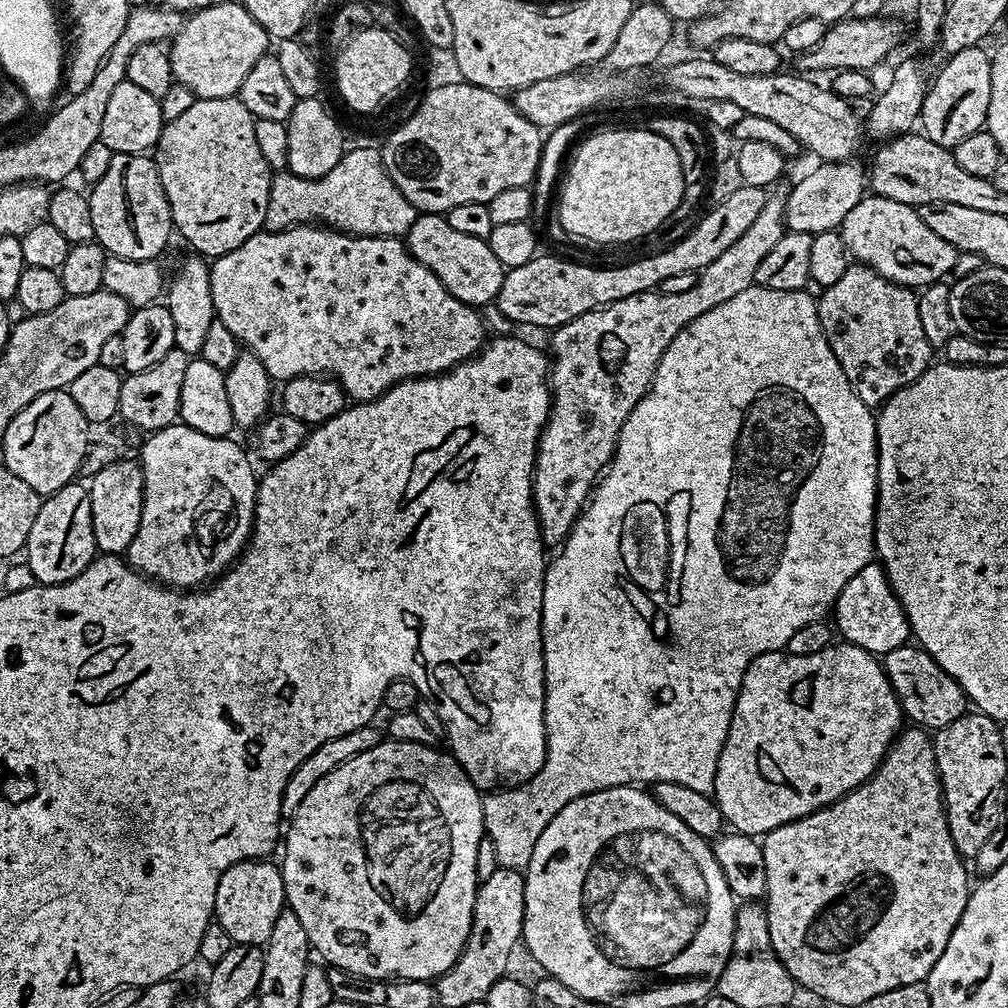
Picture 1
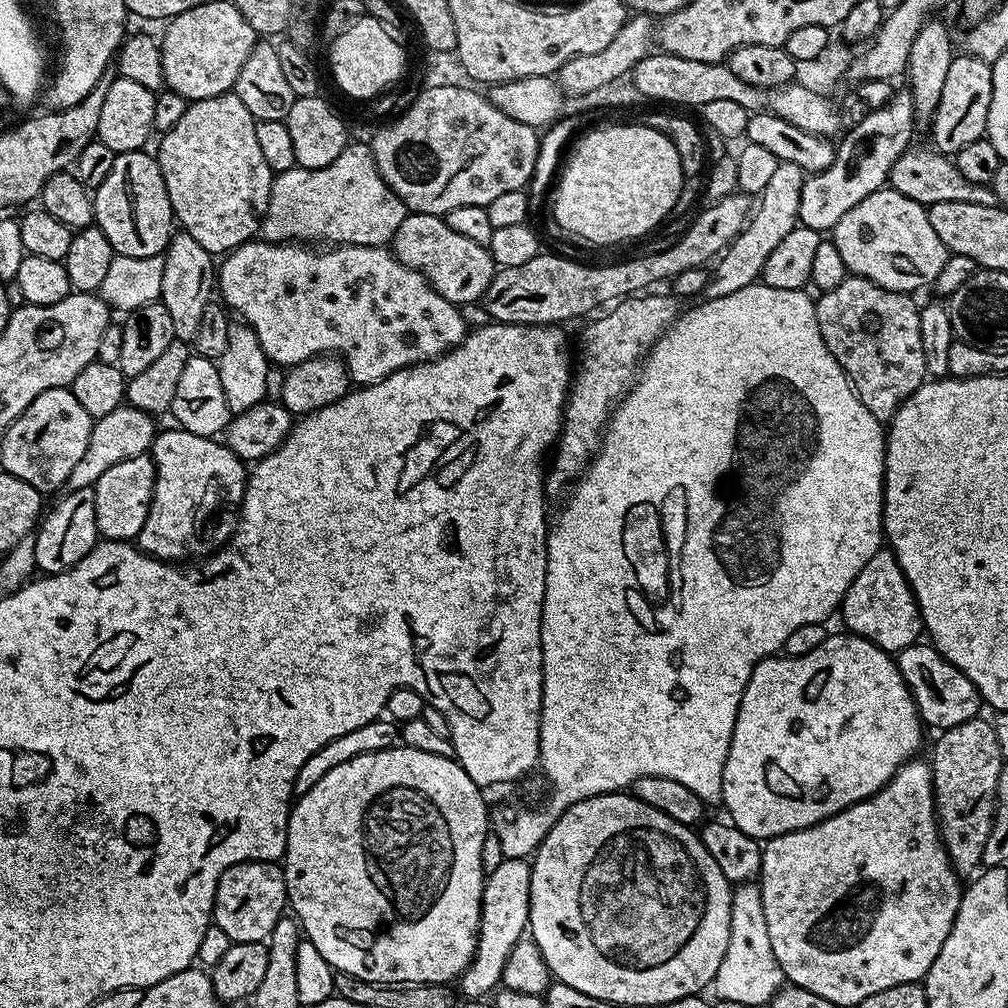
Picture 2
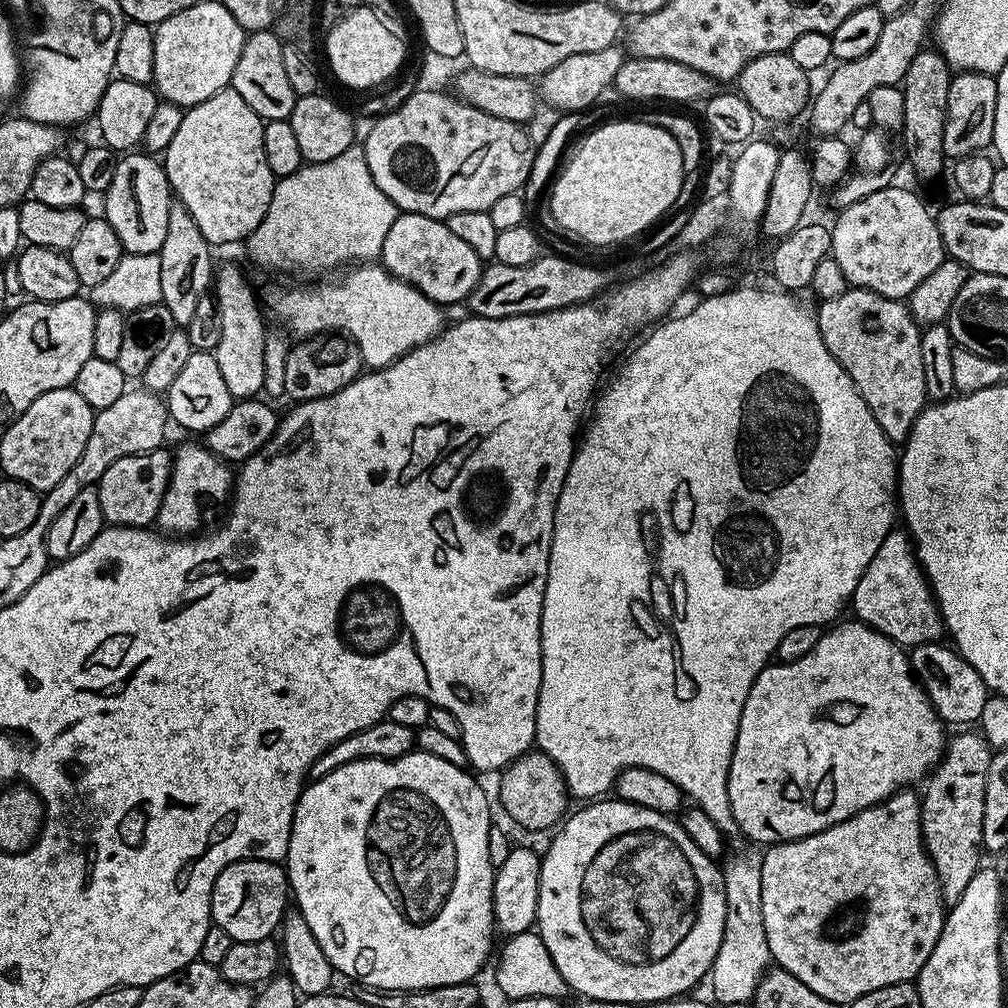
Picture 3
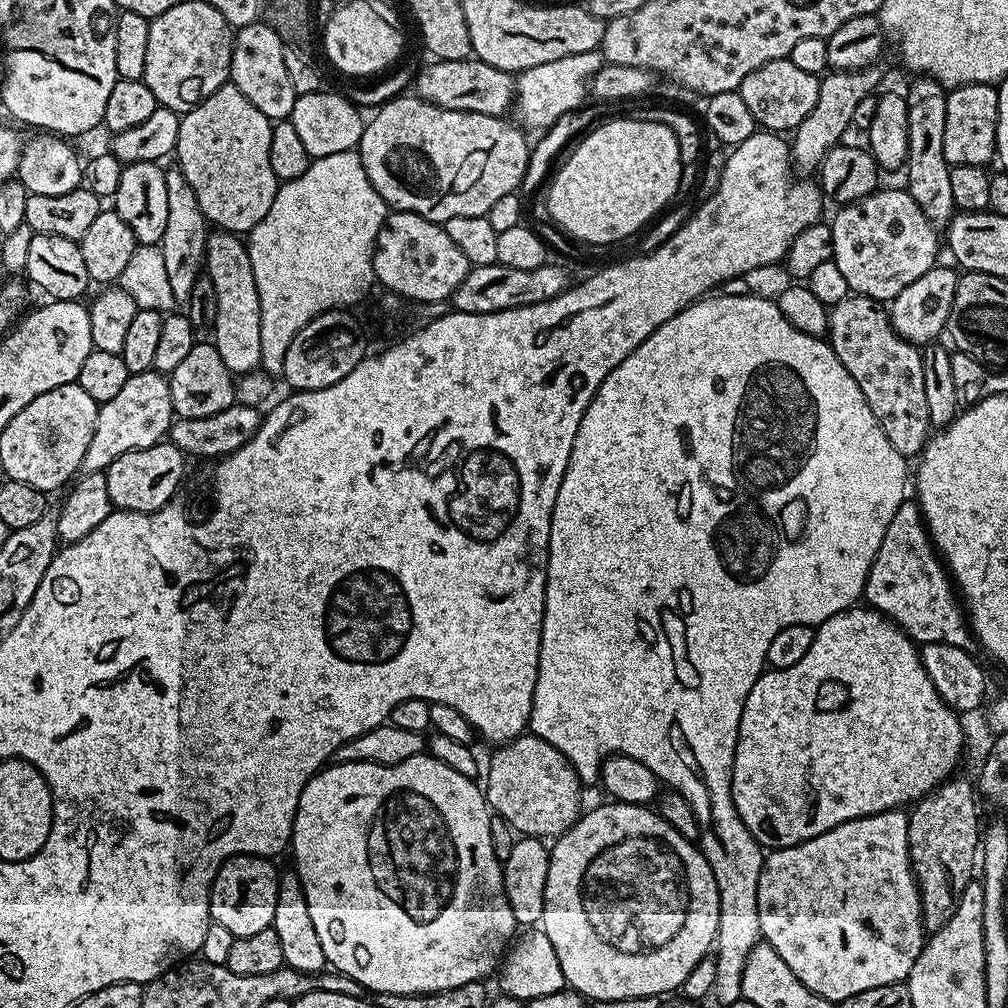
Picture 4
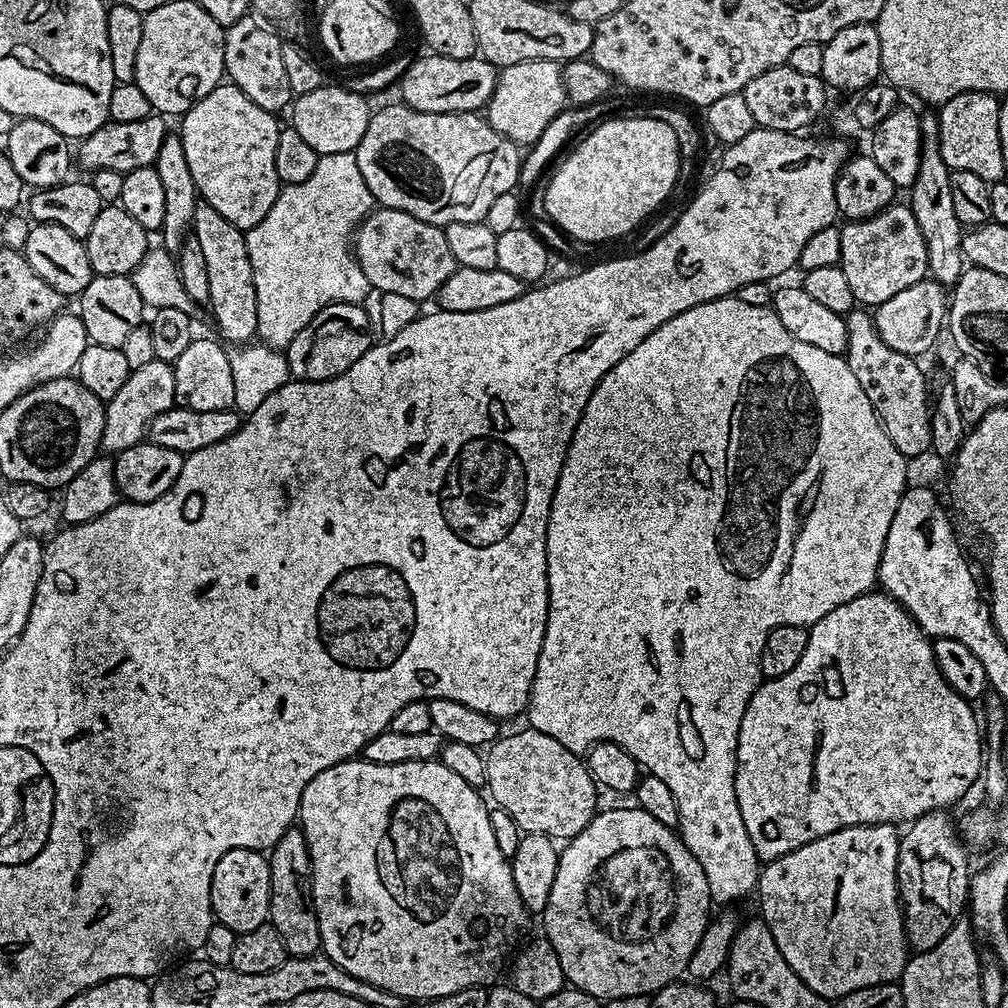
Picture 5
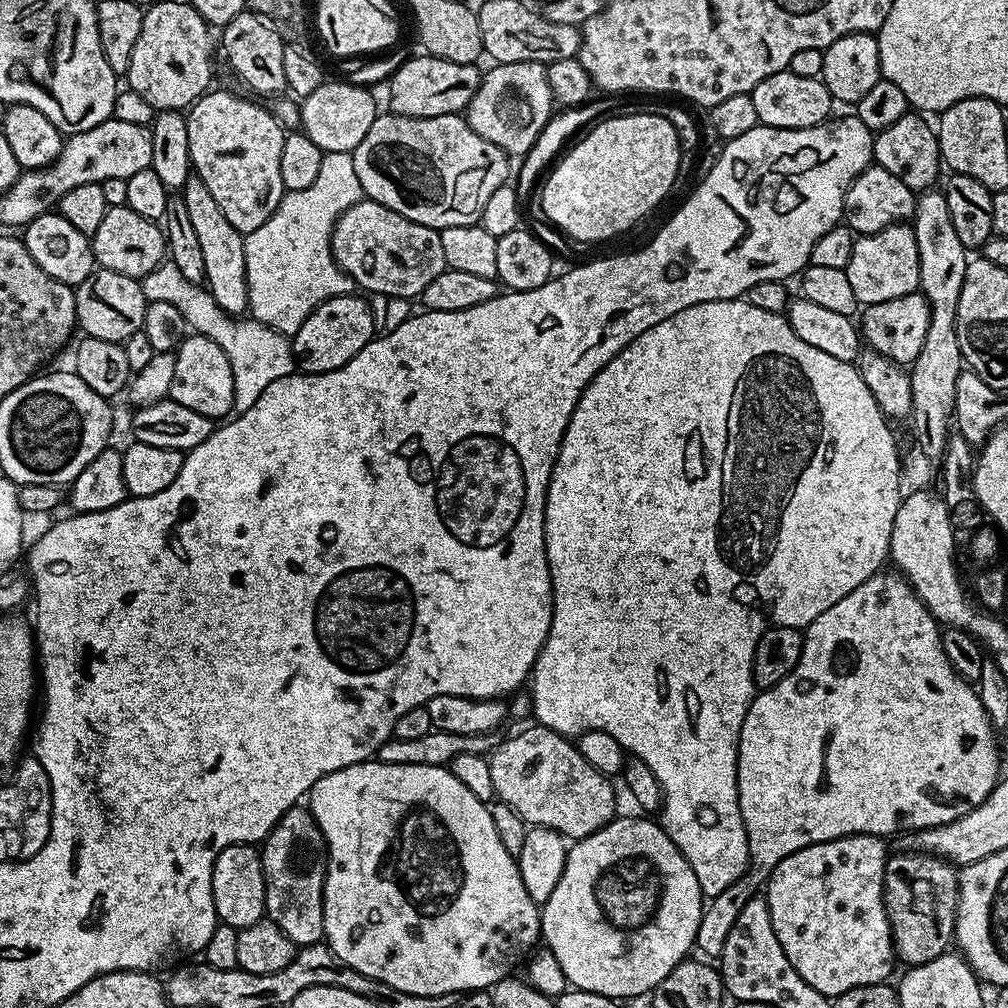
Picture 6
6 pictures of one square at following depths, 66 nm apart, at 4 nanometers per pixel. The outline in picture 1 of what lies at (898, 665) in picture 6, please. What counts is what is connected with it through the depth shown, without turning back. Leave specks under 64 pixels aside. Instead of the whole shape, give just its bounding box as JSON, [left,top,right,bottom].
[714,642,902,838]

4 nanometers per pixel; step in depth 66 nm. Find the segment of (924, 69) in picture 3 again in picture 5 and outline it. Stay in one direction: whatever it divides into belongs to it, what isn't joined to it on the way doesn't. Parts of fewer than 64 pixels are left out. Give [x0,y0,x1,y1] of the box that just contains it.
[910,110,966,286]

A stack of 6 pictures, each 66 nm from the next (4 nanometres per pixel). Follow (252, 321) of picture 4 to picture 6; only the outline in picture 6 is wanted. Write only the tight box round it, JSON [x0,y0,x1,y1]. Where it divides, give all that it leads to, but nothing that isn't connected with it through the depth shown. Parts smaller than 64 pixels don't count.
[182,174,247,314]

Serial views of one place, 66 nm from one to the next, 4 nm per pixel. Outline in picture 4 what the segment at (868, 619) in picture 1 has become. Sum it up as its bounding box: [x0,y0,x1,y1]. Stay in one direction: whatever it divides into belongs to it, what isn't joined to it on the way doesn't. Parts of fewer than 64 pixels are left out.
[863,502,974,648]

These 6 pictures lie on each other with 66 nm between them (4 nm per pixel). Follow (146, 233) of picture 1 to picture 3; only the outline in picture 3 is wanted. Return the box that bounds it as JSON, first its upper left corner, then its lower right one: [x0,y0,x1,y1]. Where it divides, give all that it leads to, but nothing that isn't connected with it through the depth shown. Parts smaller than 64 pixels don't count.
[102,150,174,253]

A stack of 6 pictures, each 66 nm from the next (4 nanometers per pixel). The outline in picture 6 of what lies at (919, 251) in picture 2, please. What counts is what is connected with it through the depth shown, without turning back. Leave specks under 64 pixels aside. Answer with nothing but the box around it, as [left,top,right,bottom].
[844,223,920,306]

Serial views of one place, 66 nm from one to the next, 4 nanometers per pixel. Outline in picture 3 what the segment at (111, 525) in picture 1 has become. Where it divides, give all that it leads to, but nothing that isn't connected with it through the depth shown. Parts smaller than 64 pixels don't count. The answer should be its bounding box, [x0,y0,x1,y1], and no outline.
[95,446,173,528]

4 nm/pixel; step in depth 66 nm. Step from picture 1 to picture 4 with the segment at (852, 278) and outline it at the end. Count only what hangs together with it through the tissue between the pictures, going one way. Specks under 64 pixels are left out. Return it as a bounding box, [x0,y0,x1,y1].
[826,294,933,458]

